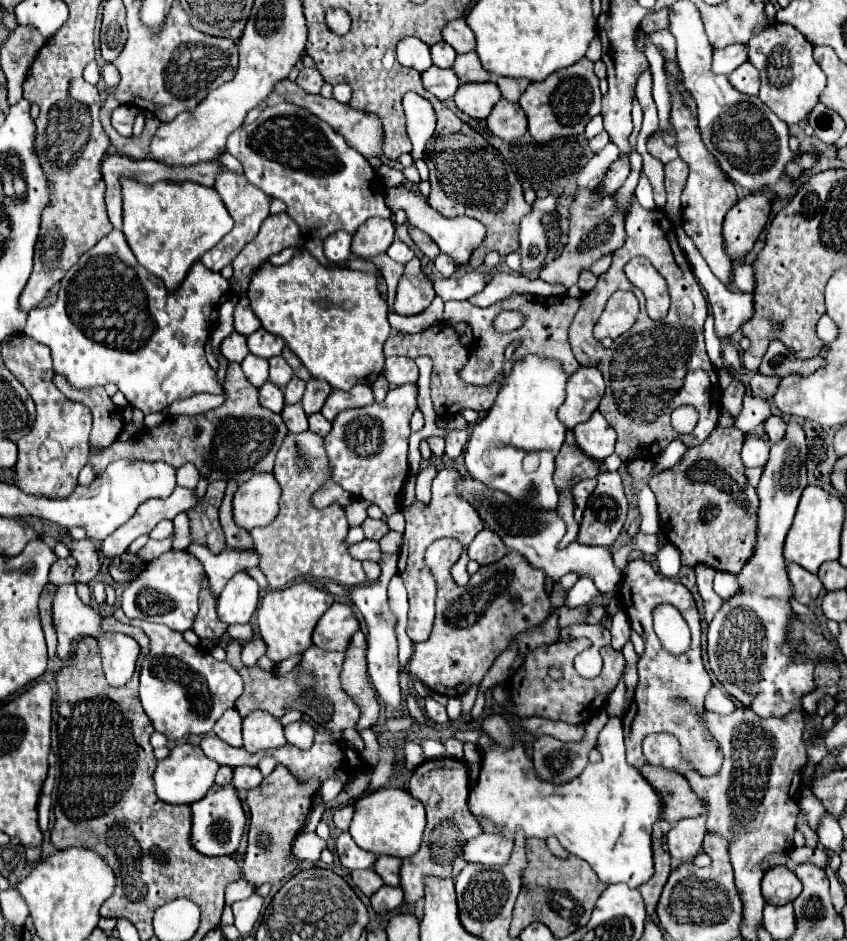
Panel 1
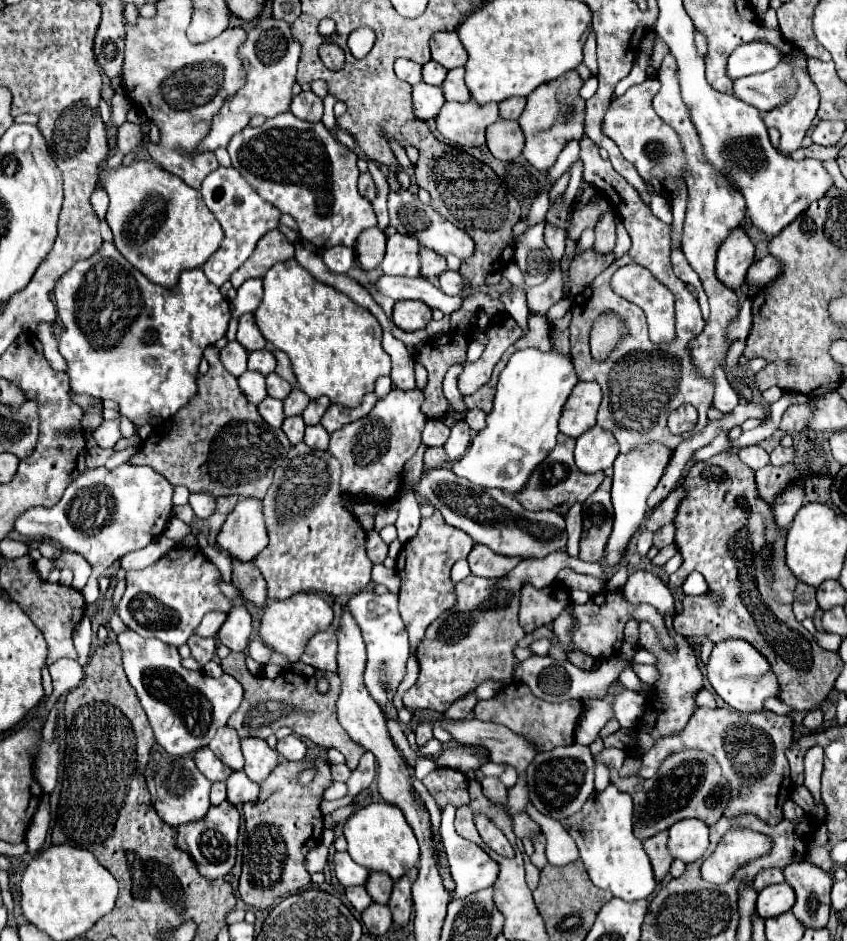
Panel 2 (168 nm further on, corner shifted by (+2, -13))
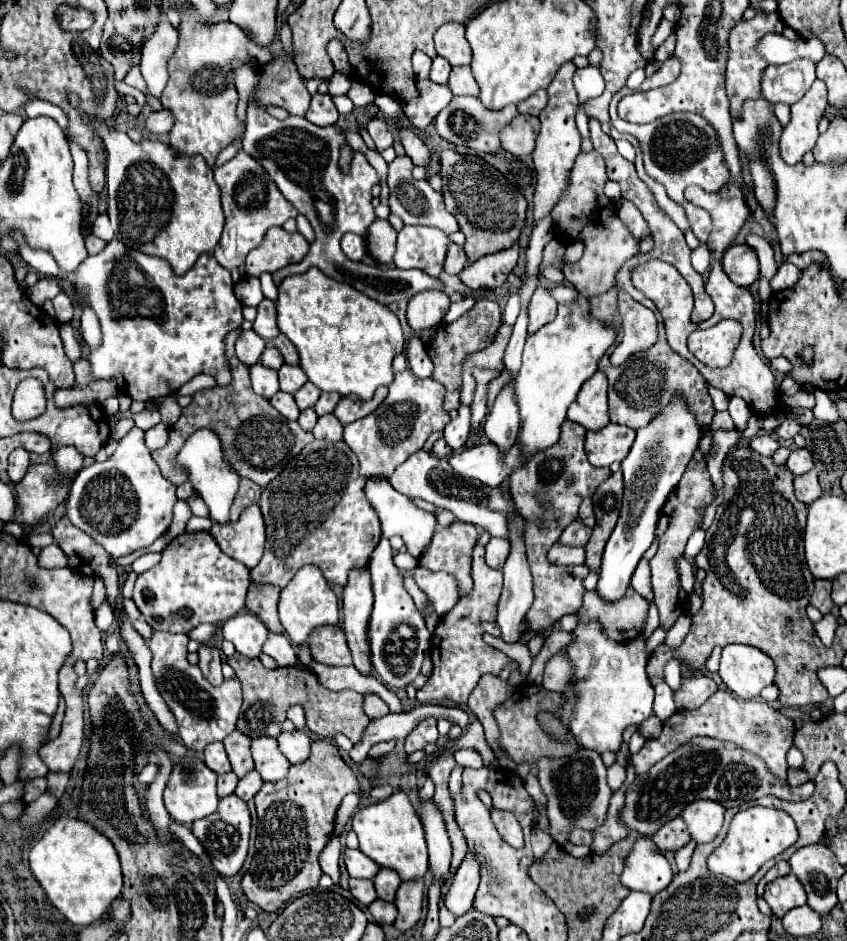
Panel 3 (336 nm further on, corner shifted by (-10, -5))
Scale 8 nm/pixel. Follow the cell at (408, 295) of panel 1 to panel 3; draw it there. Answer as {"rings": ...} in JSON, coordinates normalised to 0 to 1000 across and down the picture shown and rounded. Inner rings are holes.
{"rings":[[[515,307],[496,309],[482,320],[482,328],[479,328],[482,345],[491,354],[501,350],[512,350],[522,343],[529,326],[531,326],[531,318],[527,311]]]}

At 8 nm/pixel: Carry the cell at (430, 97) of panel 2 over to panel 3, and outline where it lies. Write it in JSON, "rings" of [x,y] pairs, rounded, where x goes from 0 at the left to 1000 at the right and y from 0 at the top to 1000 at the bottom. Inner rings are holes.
{"rings":[[[508,84],[491,86],[491,95],[494,103],[479,107],[475,116],[484,133],[494,139],[501,139],[512,129],[512,124],[531,109],[534,99],[527,90],[512,90]]]}

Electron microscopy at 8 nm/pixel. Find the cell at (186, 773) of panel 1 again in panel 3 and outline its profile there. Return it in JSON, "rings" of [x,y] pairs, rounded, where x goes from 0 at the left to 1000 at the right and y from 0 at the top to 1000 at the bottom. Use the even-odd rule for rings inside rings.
{"rings":[[[215,804],[205,811],[203,824],[194,838],[194,855],[201,868],[213,877],[227,877],[231,870],[241,870],[257,860],[257,845],[255,845],[255,821],[248,821],[243,813],[231,804]]]}

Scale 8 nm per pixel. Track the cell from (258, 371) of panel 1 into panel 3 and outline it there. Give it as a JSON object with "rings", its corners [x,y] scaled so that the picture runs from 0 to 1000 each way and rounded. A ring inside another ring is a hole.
{"rings":[[[302,386],[295,390],[295,401],[298,401],[298,411],[305,420],[319,424],[321,420],[328,418],[328,396]]]}

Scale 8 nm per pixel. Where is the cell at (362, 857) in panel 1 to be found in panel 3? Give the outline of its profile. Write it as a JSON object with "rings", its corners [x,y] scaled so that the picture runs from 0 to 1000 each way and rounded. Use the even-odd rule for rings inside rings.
{"rings":[[[409,902],[406,904],[406,917],[409,917],[409,923],[411,923],[413,932],[420,932],[420,934],[439,934],[449,923],[425,902]]]}

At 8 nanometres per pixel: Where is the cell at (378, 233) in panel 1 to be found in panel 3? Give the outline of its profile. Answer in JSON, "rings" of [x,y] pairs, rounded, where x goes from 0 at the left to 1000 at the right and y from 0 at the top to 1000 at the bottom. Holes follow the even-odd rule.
{"rings":[[[444,233],[432,248],[434,269],[446,279],[463,279],[463,271],[468,265],[468,245],[456,233]]]}

